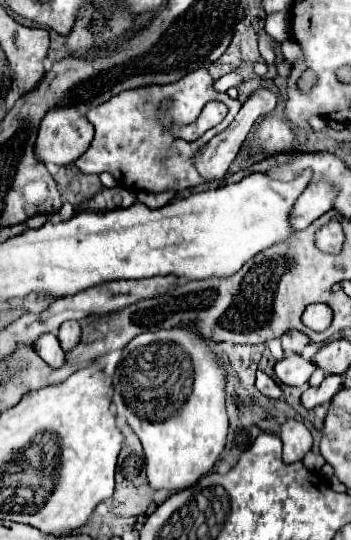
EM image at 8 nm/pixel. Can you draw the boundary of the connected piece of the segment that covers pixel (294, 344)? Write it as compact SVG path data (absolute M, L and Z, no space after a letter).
M286 332L280 340L282 340L284 352L298 352L298 354L300 354L300 352L304 350L304 346L310 342L308 336L302 334L302 332Z

